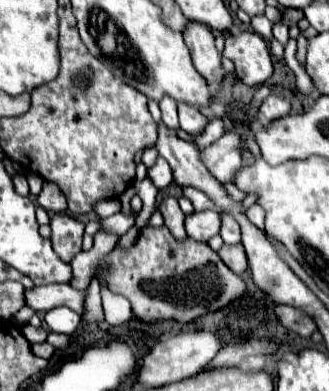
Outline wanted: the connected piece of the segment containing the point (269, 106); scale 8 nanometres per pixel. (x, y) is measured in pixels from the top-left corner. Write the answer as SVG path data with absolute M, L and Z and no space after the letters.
M268 96L268 98L262 102L260 112L266 116L268 122L272 122L272 120L276 120L276 118L280 118L280 116L290 114L290 104L288 104L284 98L280 98L280 96Z

